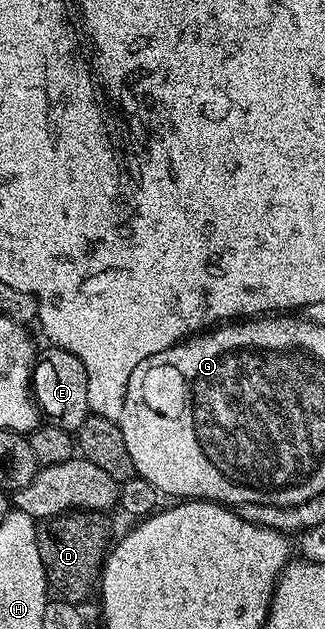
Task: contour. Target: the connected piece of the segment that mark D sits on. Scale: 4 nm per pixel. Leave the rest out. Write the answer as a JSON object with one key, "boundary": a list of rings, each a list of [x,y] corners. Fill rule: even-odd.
{"boundary":[[[72,510],[47,518],[37,526],[36,538],[38,539],[39,555],[42,556],[42,563],[46,571],[46,579],[55,592],[56,589],[60,592],[57,593],[59,600],[79,606],[80,601],[86,600],[91,593],[93,596],[104,558],[107,556],[113,540],[112,523],[108,516],[110,515],[103,510]]]}

